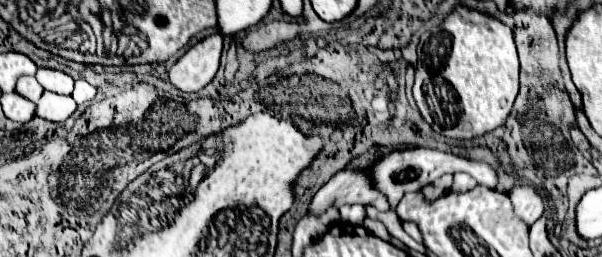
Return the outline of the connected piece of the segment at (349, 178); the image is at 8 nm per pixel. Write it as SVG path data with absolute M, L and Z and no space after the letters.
M346 169L334 175L326 185L322 185L318 193L314 193L308 205L308 213L322 215L322 211L326 211L328 207L342 207L346 203L374 205L378 211L390 209L386 197L372 189L372 181L364 171Z

